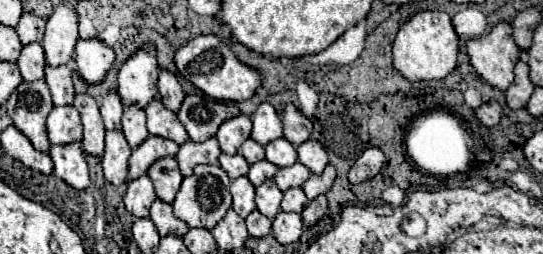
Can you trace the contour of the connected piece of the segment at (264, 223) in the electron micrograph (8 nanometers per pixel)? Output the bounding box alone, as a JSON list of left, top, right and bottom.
[246,210,272,238]

